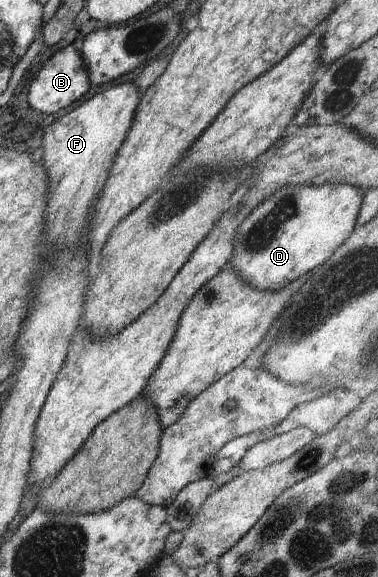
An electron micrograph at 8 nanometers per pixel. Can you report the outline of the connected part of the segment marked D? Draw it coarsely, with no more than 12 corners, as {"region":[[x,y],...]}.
{"region":[[287,186],[237,229],[228,264],[280,291],[350,237],[362,191]]}

